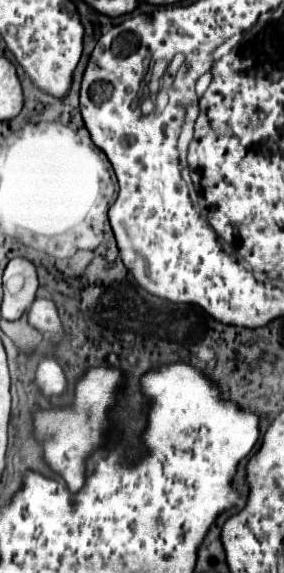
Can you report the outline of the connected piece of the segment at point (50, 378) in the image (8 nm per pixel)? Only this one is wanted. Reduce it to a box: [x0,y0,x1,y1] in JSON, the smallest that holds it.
[35,358,67,396]

